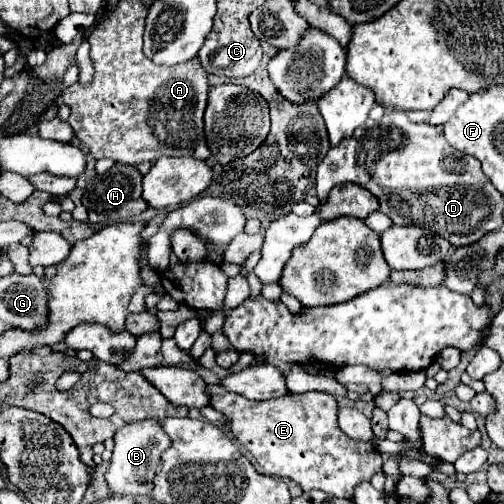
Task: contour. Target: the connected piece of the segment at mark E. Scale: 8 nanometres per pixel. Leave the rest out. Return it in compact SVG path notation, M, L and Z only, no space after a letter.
M207 383L211 407L225 413L231 421L235 439L255 457L259 469L271 477L295 481L303 491L325 491L335 497L353 497L353 489L361 481L369 481L375 473L383 473L383 459L373 443L349 441L337 425L337 401L329 393L307 391L289 393L279 399L249 401L217 383Z

